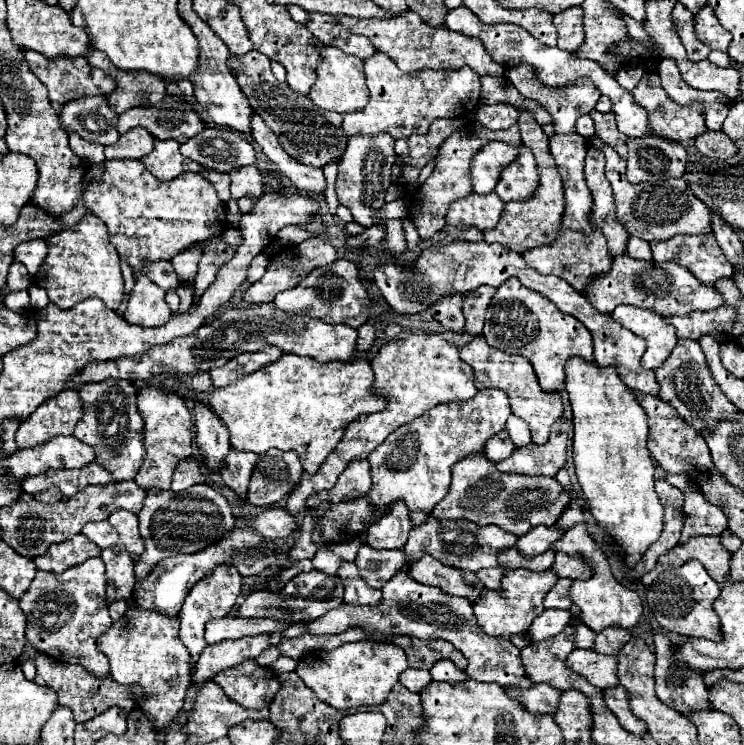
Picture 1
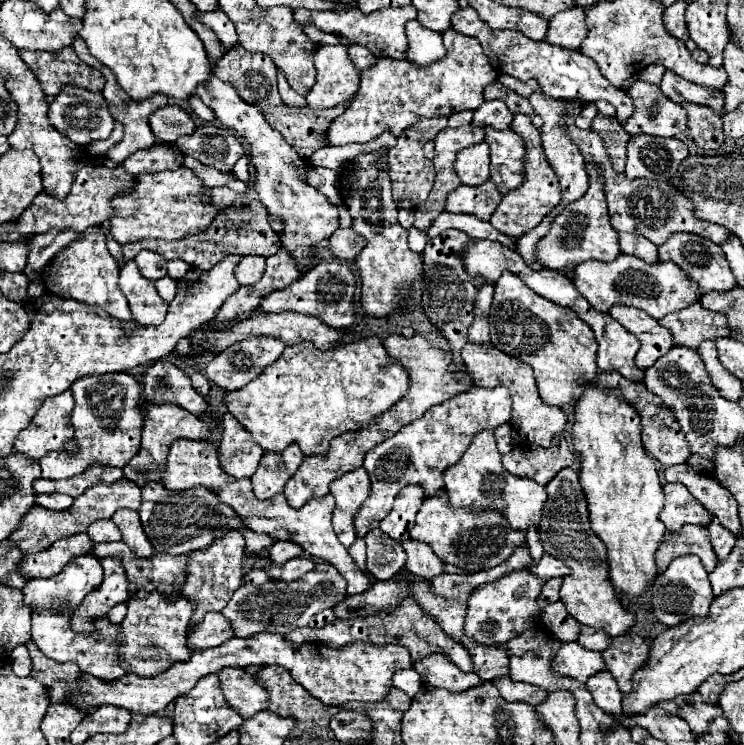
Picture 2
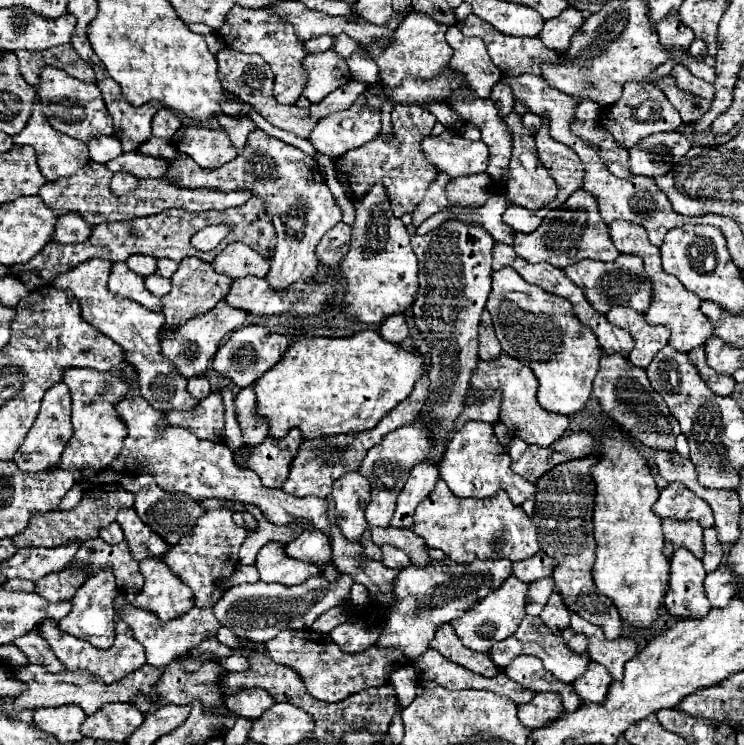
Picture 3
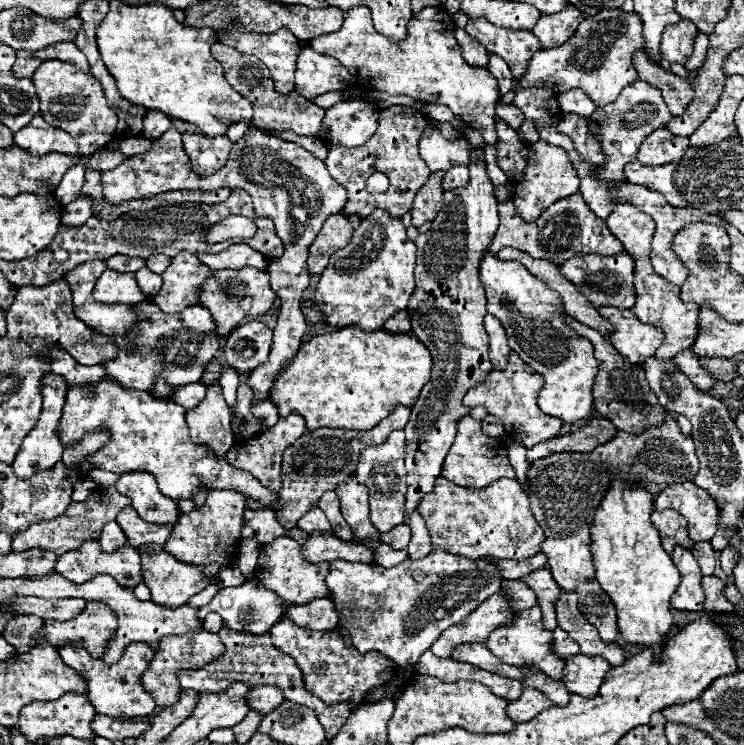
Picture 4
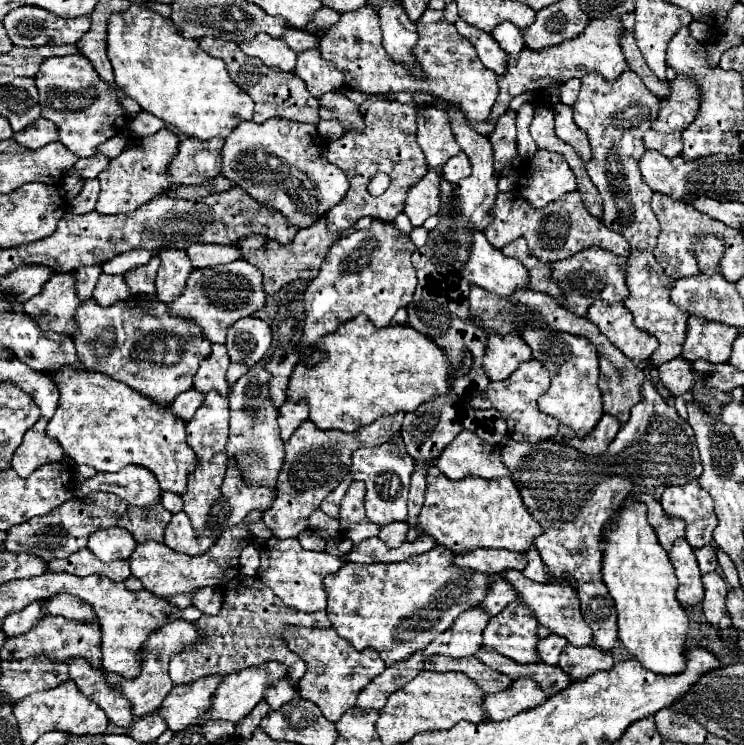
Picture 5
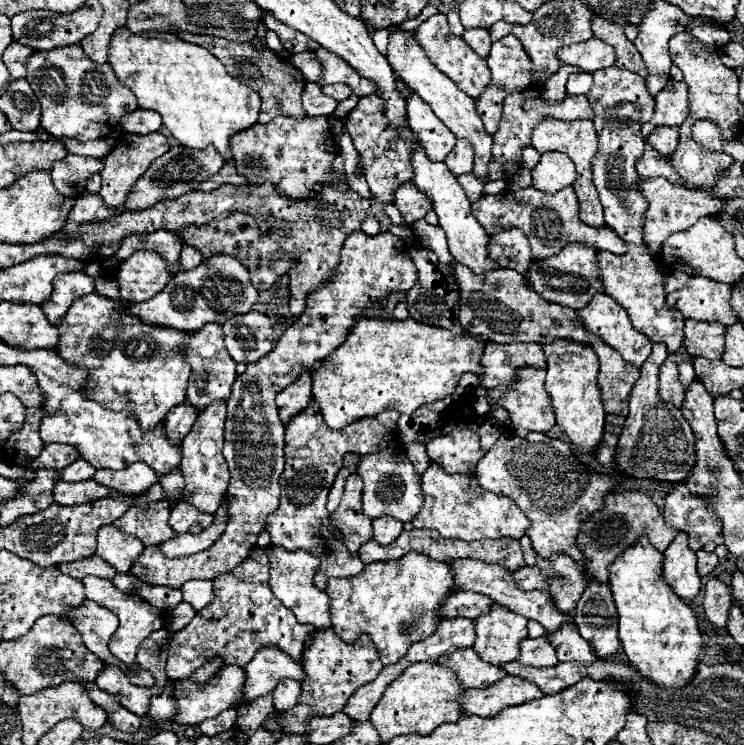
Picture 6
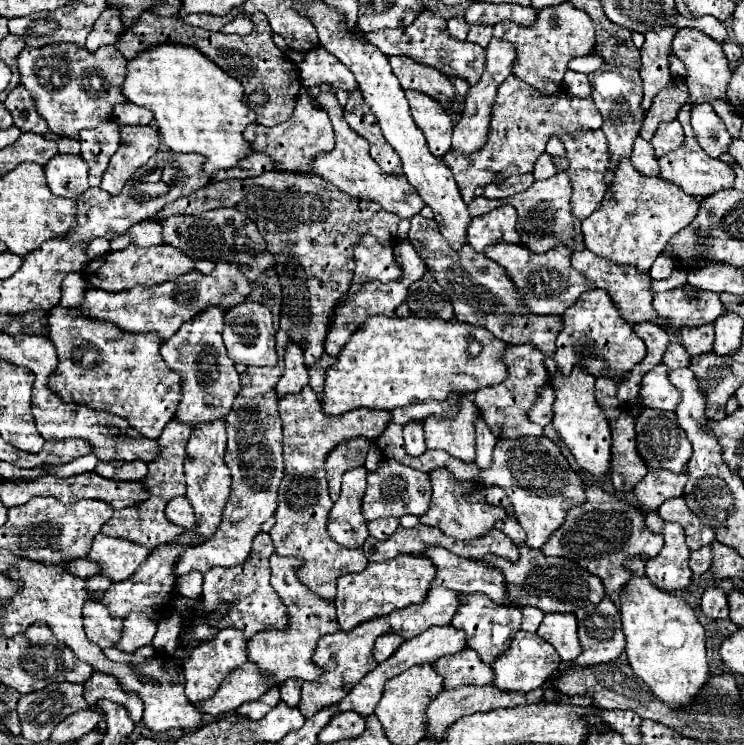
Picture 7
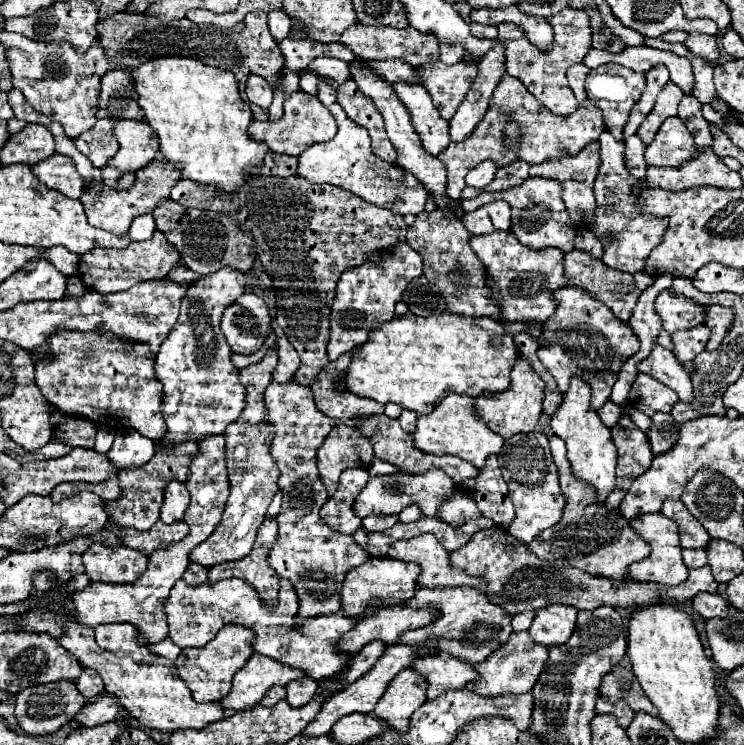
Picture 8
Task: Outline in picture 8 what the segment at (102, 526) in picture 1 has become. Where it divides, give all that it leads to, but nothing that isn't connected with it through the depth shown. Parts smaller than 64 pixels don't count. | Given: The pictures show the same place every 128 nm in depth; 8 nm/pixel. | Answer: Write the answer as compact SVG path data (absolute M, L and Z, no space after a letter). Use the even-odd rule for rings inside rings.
M100 542L92 544L82 554L82 560L92 582L112 584L128 584L130 580L136 580L148 564L148 556L144 552L136 552L124 544L112 548Z

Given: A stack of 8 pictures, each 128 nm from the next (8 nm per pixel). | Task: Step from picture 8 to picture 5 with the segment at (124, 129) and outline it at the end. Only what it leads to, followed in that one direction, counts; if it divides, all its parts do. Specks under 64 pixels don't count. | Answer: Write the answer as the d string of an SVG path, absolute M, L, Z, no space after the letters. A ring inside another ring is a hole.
M168 128L146 138L132 138L130 146L120 156L112 158L110 166L98 174L100 198L96 204L96 212L98 214L132 212L138 206L146 204L148 200L164 194L164 190L170 186L168 168L170 162L174 160L174 154L178 152L178 144L180 144L178 134Z

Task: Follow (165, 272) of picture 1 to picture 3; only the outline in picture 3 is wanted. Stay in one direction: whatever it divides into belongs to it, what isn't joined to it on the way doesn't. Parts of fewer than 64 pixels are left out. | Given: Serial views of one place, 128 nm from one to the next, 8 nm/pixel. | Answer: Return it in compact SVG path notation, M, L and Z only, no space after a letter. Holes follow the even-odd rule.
M134 254L134 256L130 256L128 260L128 266L130 266L130 270L132 272L136 272L136 274L140 274L140 276L152 276L154 272L156 272L156 258L154 256L144 256L144 254Z

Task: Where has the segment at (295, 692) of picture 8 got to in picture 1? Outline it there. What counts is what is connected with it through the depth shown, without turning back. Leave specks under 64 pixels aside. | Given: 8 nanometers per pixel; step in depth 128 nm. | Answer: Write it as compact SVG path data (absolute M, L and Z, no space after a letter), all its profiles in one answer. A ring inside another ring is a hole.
M244 660L244 664L238 664L236 668L226 668L224 672L220 672L220 676L214 676L214 682L224 690L224 694L238 702L244 708L266 708L270 704L270 700L276 696L276 692L280 690L280 682L278 678L264 666L258 666L256 660Z

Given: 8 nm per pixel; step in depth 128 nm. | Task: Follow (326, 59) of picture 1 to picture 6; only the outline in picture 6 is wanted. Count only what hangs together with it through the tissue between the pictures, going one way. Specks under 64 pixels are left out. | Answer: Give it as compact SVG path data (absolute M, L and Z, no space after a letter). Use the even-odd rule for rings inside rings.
M300 52L300 54L294 54L290 58L290 62L300 68L300 72L304 74L304 80L306 82L316 82L320 84L320 76L322 76L322 64L316 60L314 52Z

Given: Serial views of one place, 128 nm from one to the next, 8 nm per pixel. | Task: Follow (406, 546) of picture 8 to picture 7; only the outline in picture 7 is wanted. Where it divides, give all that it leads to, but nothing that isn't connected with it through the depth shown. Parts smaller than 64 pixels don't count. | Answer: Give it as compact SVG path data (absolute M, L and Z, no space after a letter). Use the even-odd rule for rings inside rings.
M430 548L424 552L424 556L428 556L436 568L438 568L438 576L434 578L432 586L444 586L444 588L450 588L450 590L458 590L458 592L464 592L464 594L474 594L474 592L480 592L480 594L486 594L490 600L494 600L496 604L502 604L502 606L522 606L514 600L510 600L506 596L506 580L504 580L504 574L482 562L482 560L472 560L472 558L460 558L444 548Z

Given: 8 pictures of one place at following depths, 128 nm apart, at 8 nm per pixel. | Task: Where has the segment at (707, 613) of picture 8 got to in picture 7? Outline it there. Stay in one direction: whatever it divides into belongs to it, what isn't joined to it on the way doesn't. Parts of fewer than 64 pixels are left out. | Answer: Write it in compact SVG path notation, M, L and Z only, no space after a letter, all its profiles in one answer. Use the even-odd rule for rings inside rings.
M710 586L704 594L702 594L702 604L700 604L702 612L712 618L712 620L718 620L718 618L728 618L728 602L726 602L726 594L716 588L716 586Z

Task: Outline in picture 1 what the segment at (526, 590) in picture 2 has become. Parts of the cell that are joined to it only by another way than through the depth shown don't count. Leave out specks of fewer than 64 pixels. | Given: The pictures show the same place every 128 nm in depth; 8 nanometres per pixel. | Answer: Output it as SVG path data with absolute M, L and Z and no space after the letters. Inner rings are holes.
M510 570L502 578L502 592L494 592L484 588L482 598L474 604L474 614L482 630L490 636L510 638L512 634L526 634L536 616L544 612L542 600L548 590L556 584L558 576L552 570L532 572L532 570Z

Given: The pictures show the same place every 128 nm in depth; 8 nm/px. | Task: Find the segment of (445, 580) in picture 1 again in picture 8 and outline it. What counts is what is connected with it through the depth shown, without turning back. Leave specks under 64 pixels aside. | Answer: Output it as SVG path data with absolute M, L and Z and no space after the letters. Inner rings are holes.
M372 514L368 518L364 518L364 530L366 532L384 532L388 528L392 528L398 522L398 516L382 516L382 514Z

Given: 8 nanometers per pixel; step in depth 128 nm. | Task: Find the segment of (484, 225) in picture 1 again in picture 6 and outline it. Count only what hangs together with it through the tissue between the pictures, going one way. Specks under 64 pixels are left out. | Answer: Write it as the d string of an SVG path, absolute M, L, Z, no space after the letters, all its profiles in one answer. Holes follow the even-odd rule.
M458 138L452 154L446 156L444 164L448 166L448 170L454 176L462 176L462 174L470 174L472 166L474 166L474 152L472 152L472 144L468 140Z

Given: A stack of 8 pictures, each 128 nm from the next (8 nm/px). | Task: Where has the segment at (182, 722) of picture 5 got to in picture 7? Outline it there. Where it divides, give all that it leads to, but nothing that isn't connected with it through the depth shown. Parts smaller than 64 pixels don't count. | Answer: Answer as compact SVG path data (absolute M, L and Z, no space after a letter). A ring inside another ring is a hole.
M246 662L240 668L232 670L224 678L224 682L216 690L216 694L212 698L196 704L196 708L200 708L200 712L216 718L218 714L224 714L224 712L236 712L238 706L242 706L244 702L256 700L272 686L274 684L270 684L270 680L260 674L260 670L254 662Z

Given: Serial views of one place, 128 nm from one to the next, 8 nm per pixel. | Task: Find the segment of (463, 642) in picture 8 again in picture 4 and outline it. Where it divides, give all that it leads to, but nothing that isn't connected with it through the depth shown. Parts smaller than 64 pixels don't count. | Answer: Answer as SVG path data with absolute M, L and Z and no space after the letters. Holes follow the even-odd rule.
M534 606L534 608L528 608L528 610L524 610L524 612L518 612L518 614L514 616L512 624L496 628L496 630L488 636L486 648L488 648L496 658L500 658L500 660L506 662L506 664L514 664L514 666L536 664L546 676L562 680L562 676L564 676L564 658L560 658L560 656L554 654L552 642L554 642L552 632L546 630L544 624L542 624L540 606Z

